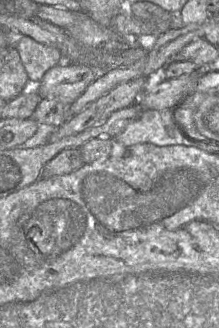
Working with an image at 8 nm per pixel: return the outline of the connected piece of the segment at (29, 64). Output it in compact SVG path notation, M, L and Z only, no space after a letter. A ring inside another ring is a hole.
M18 35L16 46L30 85L39 84L45 73L62 62L60 51L27 35Z

